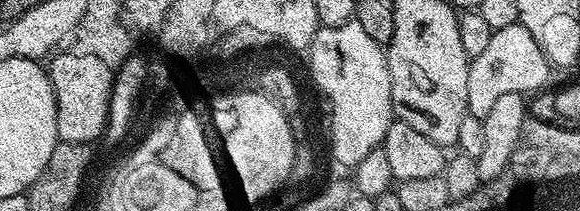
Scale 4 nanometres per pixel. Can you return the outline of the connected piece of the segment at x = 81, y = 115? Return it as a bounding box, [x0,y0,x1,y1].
[49,51,113,144]

